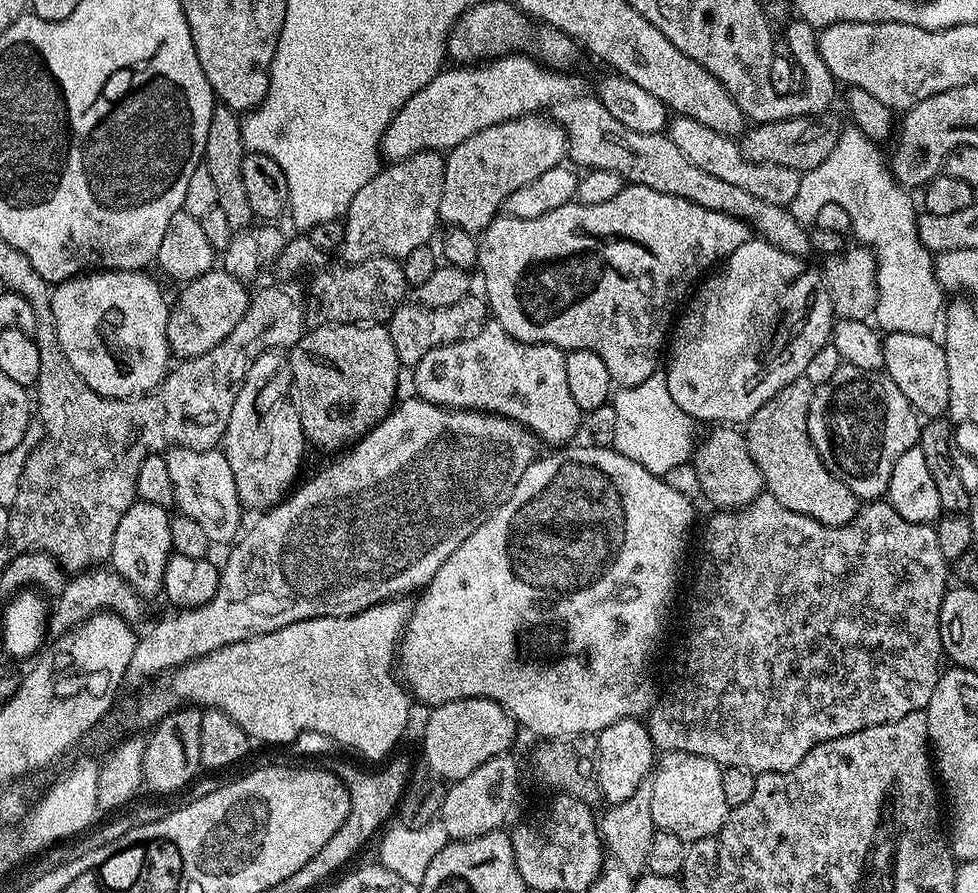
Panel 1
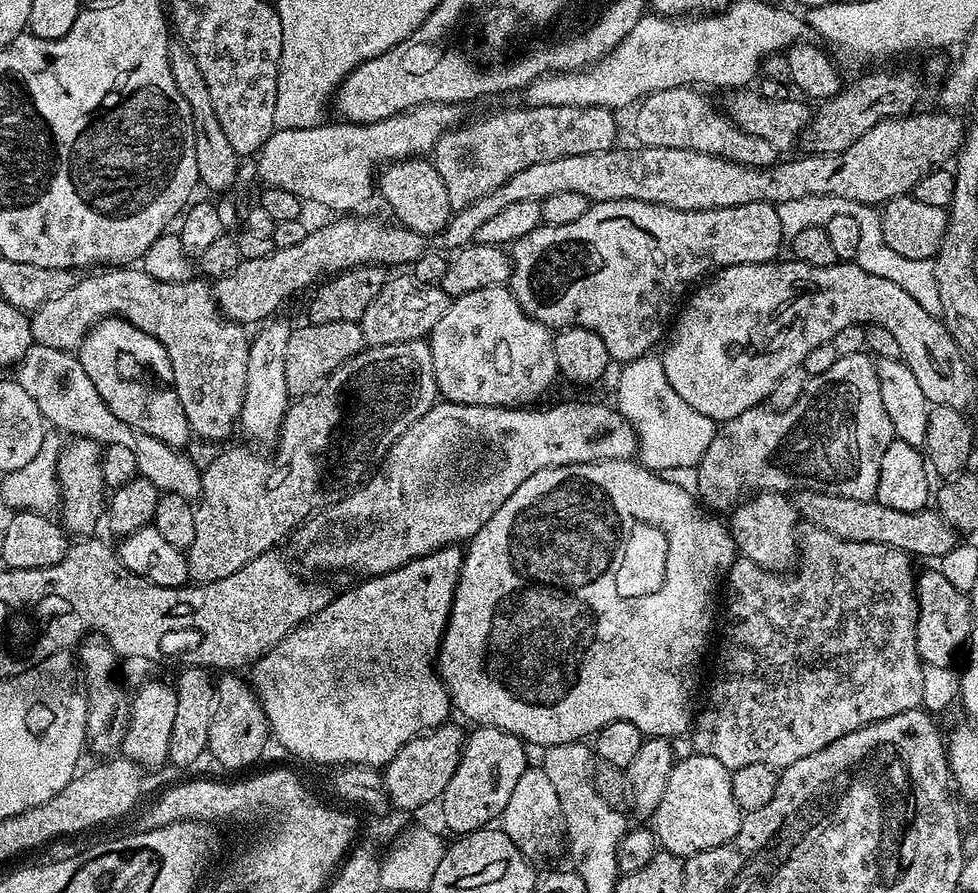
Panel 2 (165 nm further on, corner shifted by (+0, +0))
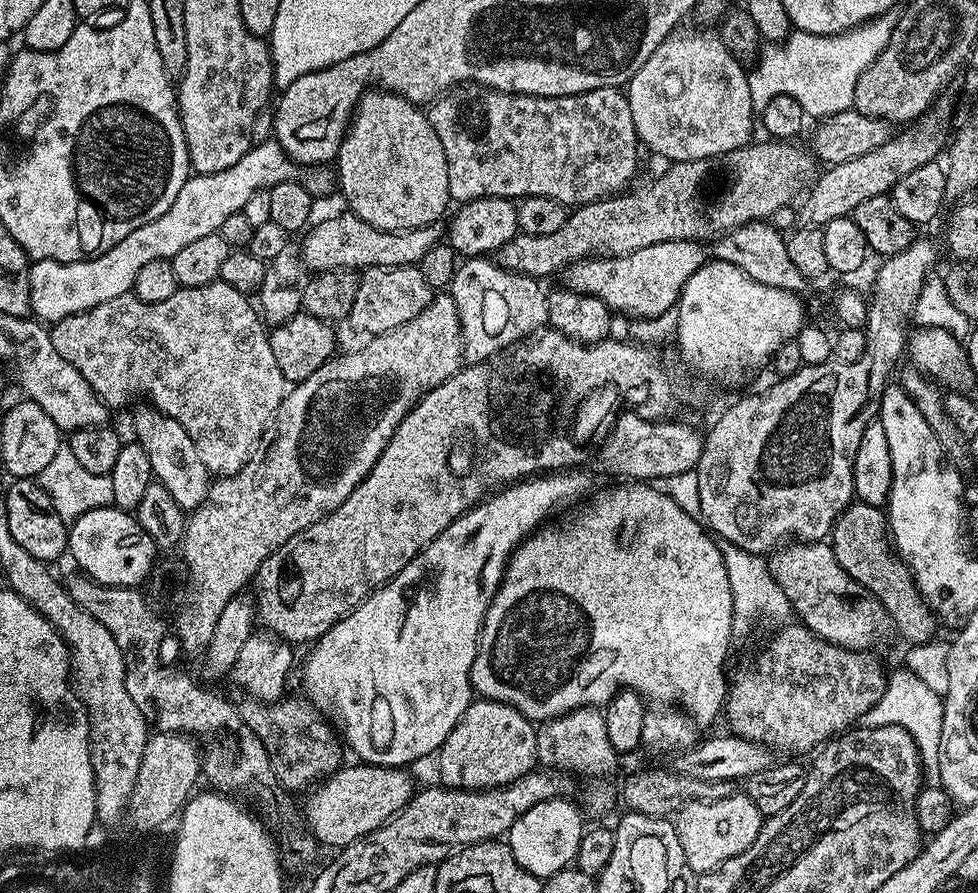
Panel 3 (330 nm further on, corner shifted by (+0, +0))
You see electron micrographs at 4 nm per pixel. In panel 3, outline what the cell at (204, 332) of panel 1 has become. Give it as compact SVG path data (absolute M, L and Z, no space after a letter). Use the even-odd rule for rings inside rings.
M350 211L341 212L341 216L328 216L320 221L317 219L303 233L302 259L313 273L416 266L426 254L426 250L430 250L442 240L441 229L439 232L436 224L411 228L405 232L387 232L373 224L362 222L362 218Z

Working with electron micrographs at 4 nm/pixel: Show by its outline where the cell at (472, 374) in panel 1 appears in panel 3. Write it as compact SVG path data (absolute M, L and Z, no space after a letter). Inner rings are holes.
M488 258L465 259L457 267L450 285L450 295L458 306L463 355L472 362L485 360L495 352L512 347L528 333L545 327L548 324L548 302L540 284L537 277L511 272Z

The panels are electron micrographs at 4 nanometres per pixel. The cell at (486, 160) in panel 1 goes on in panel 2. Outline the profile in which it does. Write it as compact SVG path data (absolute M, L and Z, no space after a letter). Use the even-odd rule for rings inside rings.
M519 106L520 108L508 108L505 112L496 112L493 116L484 116L481 120L476 120L473 124L467 122L451 128L449 132L444 132L442 138L436 143L434 149L434 163L442 182L446 186L446 194L450 194L450 206L453 210L459 210L470 206L472 202L478 202L490 190L495 190L497 186L502 186L506 178L518 174L518 170L526 170L526 166L535 166L537 162L550 162L550 158L566 158L570 154L594 154L598 150L606 150L617 143L616 140L616 116L617 113L611 108L583 108L582 106Z

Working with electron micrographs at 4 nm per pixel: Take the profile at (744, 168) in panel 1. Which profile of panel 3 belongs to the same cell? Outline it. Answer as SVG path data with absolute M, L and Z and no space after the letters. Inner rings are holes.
M677 30L666 37L658 50L654 50L654 54L650 54L650 58L646 58L646 62L642 62L640 69L628 79L626 95L630 114L634 117L637 141L650 151L665 156L668 162L712 160L753 143L754 109L750 86L745 65L728 52L718 35L711 31L684 31Z

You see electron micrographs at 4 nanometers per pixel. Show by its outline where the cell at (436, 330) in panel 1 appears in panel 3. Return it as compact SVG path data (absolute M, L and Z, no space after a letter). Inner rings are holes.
M416 266L365 268L358 281L358 292L354 294L354 304L350 306L346 320L352 323L354 331L365 332L368 338L410 322L410 318L417 316L434 295L433 288L426 282L426 278L422 278Z

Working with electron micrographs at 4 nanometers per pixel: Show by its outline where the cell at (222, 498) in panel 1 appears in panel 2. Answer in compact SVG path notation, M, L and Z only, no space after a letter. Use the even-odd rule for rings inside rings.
M34 344L17 365L15 372L16 383L38 403L38 408L49 425L76 438L96 440L102 446L127 446L136 459L137 473L154 482L161 493L182 494L182 498L191 501L199 497L201 465L196 465L188 456L180 456L184 454L170 448L168 443L153 435L142 434L115 417L95 388L94 382L87 377L79 357L72 352Z

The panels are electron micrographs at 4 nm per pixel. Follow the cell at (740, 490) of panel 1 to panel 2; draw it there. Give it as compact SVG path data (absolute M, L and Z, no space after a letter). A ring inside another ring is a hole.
M778 492L757 493L754 499L741 501L731 511L732 518L729 518L728 525L737 551L745 559L772 571L786 572L798 560L800 542L796 526L800 523L800 515L795 503Z

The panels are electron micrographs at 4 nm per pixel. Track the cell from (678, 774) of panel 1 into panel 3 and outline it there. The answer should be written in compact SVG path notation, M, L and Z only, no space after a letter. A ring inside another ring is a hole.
M733 794L717 800L694 800L685 804L674 816L678 842L682 842L682 854L686 854L690 870L697 874L714 870L722 862L742 854L742 850L758 838L764 822L765 817L760 815L758 806L754 806L746 794Z

